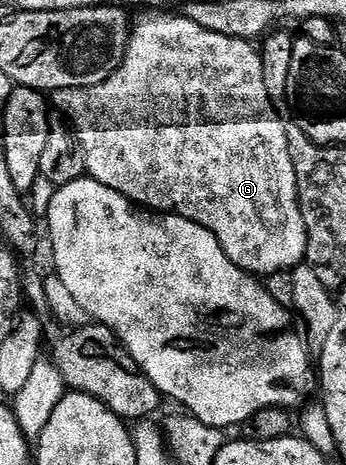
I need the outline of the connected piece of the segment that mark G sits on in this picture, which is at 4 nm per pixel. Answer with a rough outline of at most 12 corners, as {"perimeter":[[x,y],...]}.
{"perimeter":[[132,27],[55,90],[88,177],[254,276],[305,262],[258,47]]}

